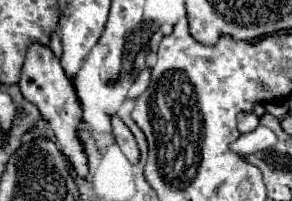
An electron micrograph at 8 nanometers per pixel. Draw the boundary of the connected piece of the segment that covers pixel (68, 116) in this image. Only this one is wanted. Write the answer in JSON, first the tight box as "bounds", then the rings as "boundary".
{"bounds":[20,42,88,176],"boundary":[[[34,42],[34,44],[28,46],[26,62],[22,66],[20,90],[22,90],[22,96],[28,102],[36,104],[38,110],[40,110],[40,114],[50,122],[50,130],[54,132],[54,138],[56,138],[58,146],[70,158],[70,162],[74,164],[76,172],[80,176],[86,176],[88,174],[88,158],[86,158],[86,154],[82,150],[80,140],[76,138],[78,124],[82,122],[82,108],[76,102],[76,94],[74,94],[72,84],[66,78],[62,66],[60,66],[60,60],[54,56],[54,52],[48,46],[38,44],[38,42]]]}

